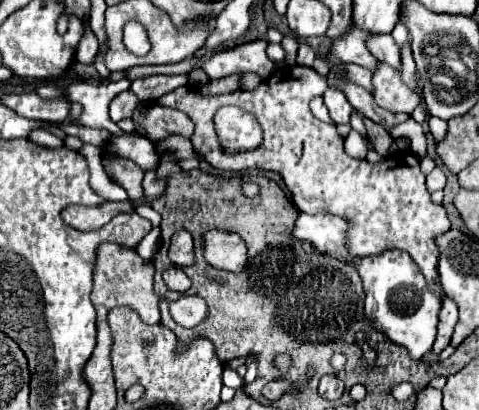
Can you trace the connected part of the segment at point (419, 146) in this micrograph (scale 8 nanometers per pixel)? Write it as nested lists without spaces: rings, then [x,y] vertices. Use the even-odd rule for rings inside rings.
[[[411,117],[399,125],[389,128],[388,132],[394,139],[407,136],[411,142],[412,152],[420,159],[427,156],[426,135],[421,124],[417,124]]]

